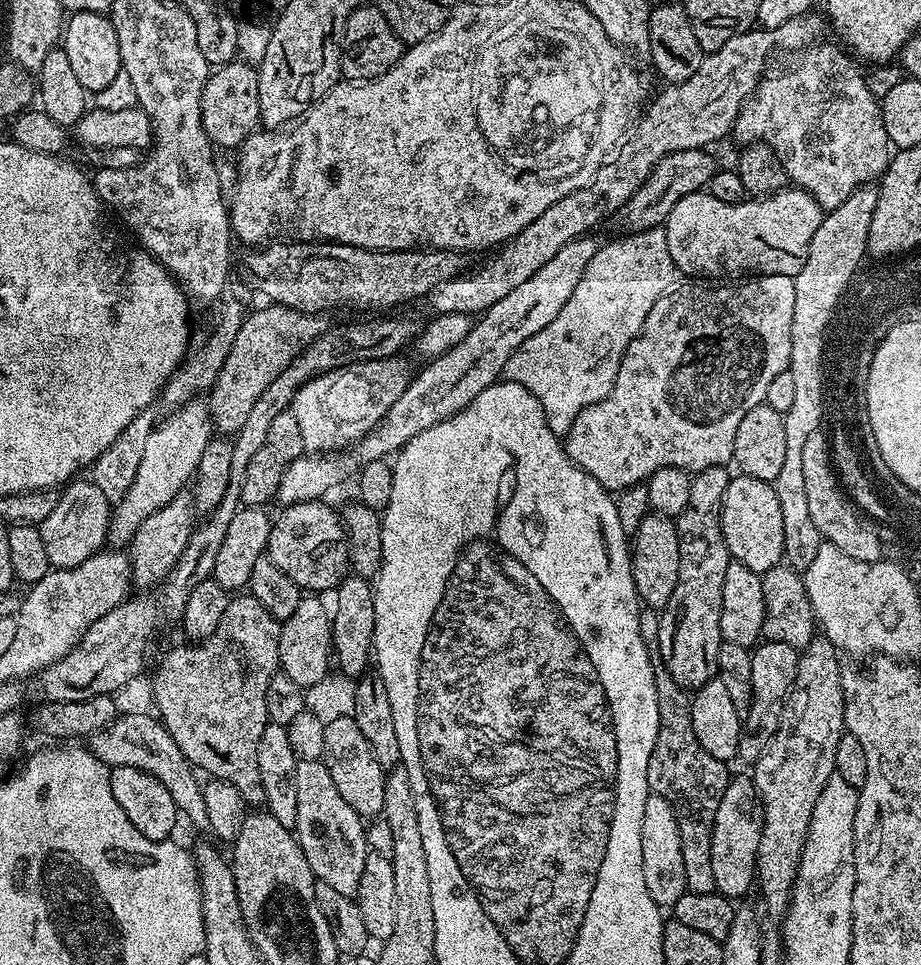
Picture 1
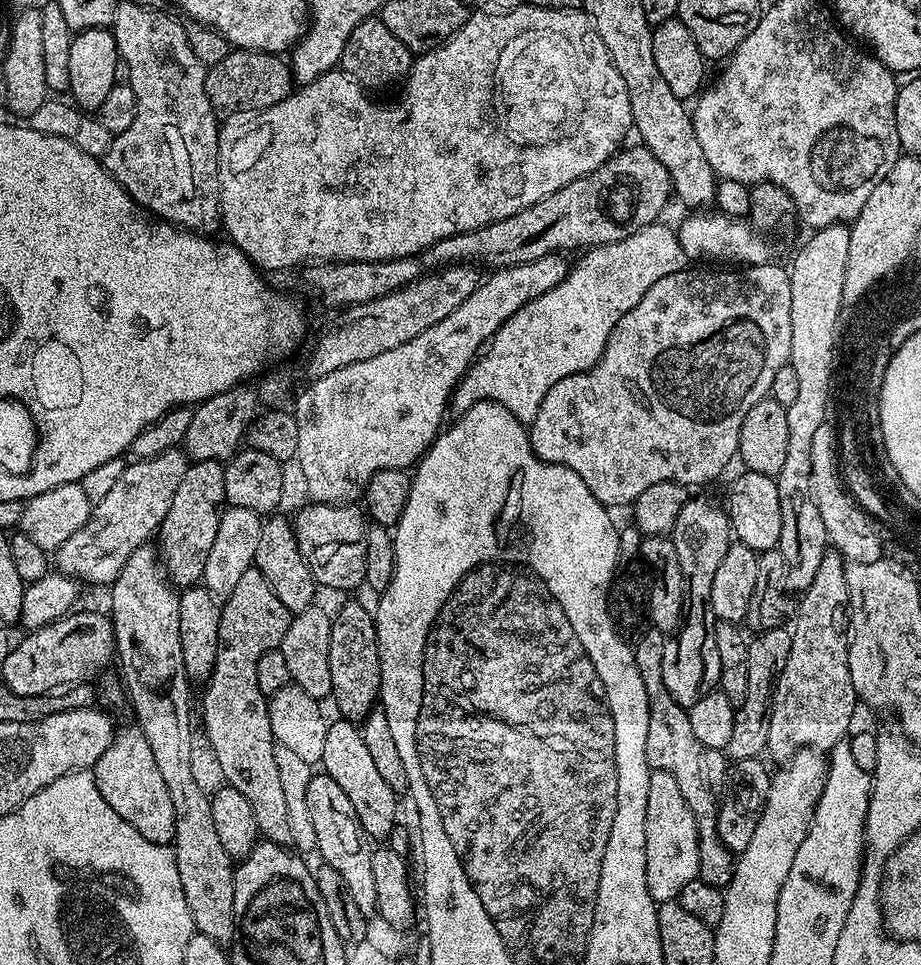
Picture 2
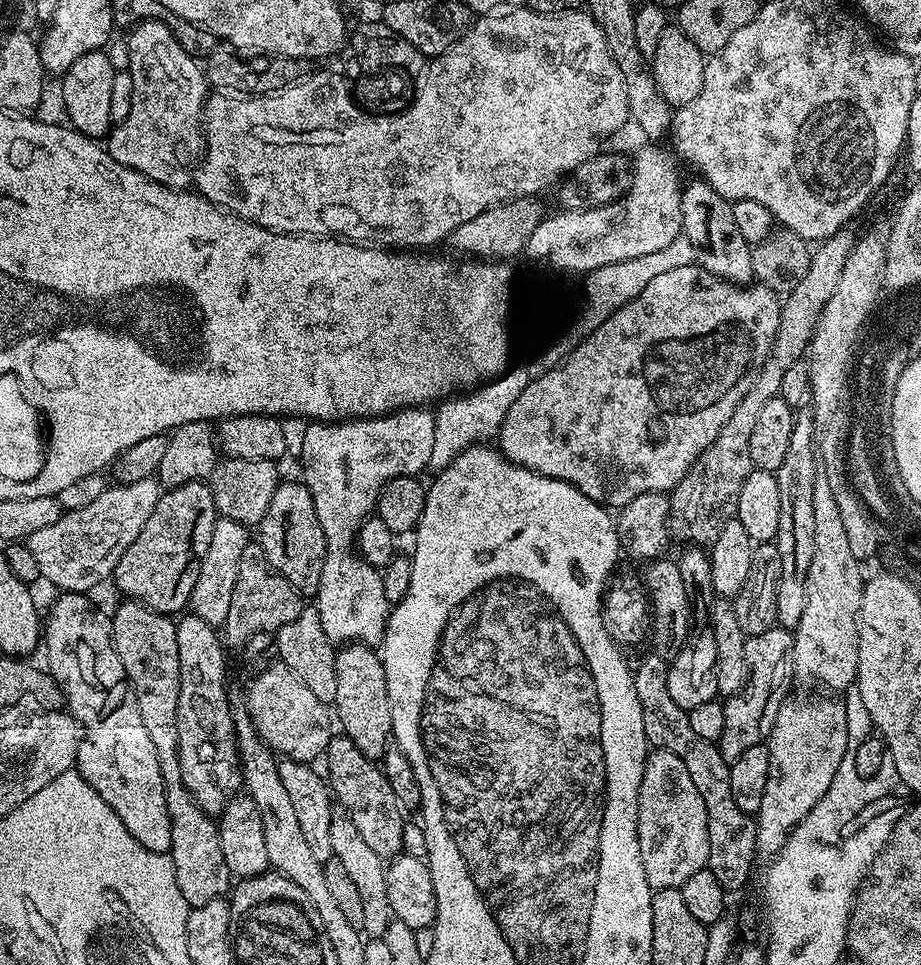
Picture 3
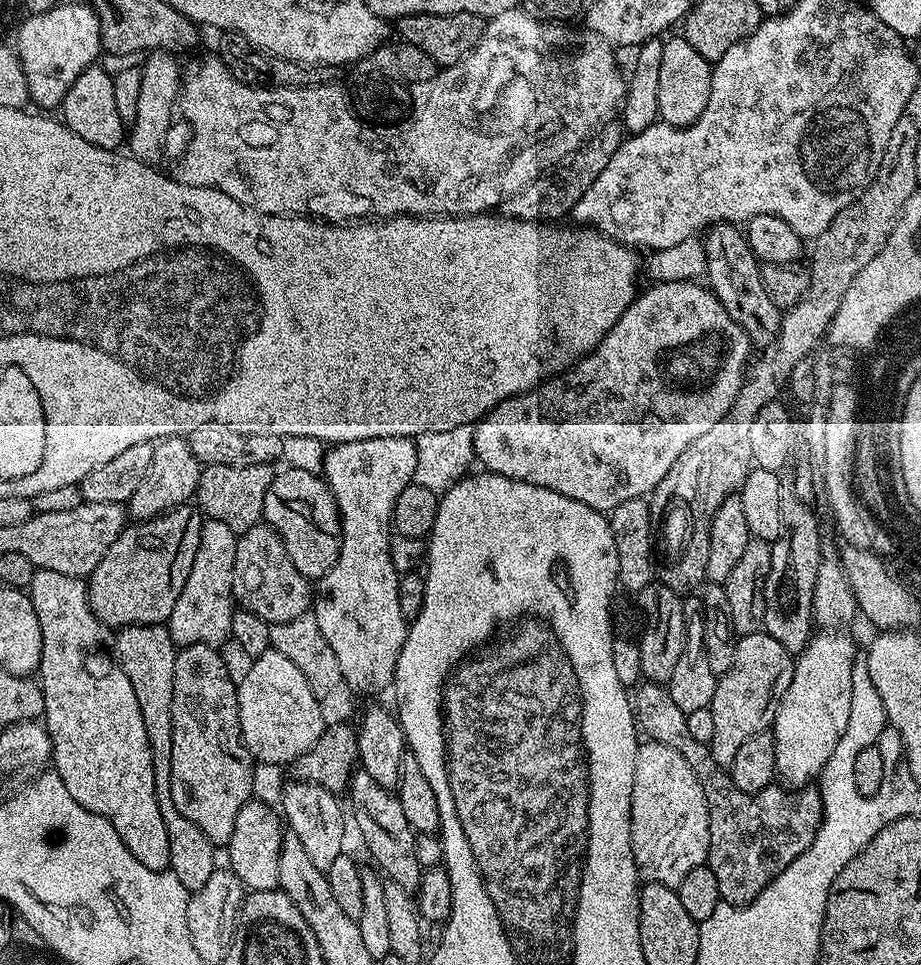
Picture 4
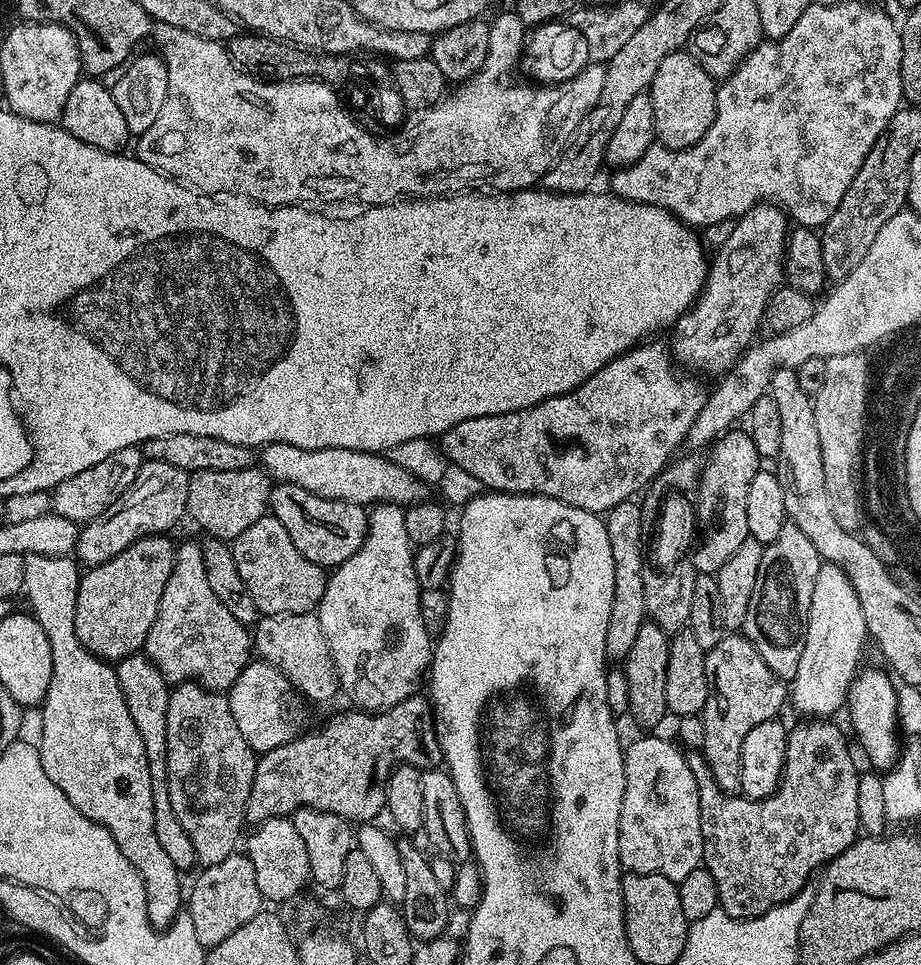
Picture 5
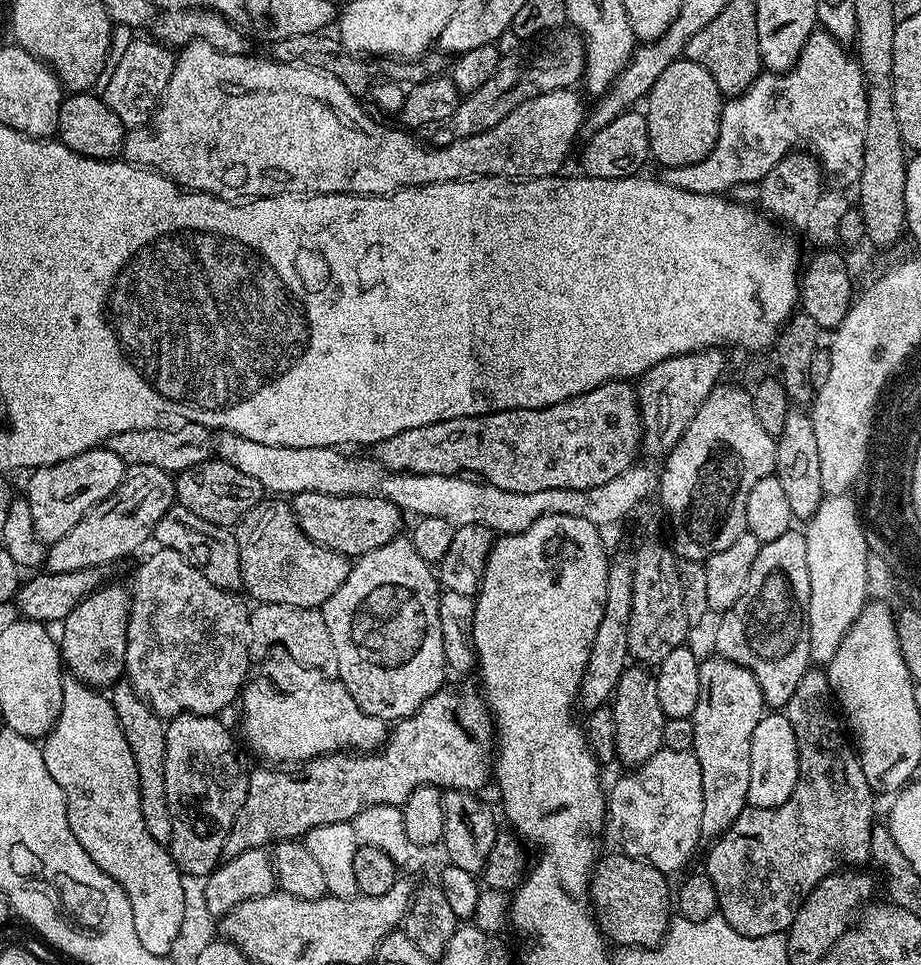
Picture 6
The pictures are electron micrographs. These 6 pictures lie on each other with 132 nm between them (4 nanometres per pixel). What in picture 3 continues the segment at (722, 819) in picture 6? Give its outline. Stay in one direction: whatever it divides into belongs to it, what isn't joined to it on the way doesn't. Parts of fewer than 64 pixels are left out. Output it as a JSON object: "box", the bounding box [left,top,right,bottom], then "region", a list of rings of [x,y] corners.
{"box":[718,626,796,766],"region":[[[779,626],[766,630],[766,634],[754,634],[745,639],[746,662],[749,664],[746,686],[723,701],[725,722],[718,747],[722,758],[729,766],[750,746],[765,743],[772,732],[774,718],[785,703],[788,687],[794,684],[796,667],[792,661],[792,637],[789,629]]]}

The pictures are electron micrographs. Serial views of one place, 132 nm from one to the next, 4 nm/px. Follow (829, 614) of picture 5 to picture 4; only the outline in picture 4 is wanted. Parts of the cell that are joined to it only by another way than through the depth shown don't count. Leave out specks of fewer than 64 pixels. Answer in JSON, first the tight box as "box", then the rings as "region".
{"box":[770,630,858,790],"region":[[[820,630],[795,657],[796,669],[770,729],[776,737],[776,771],[785,785],[799,790],[823,772],[850,719],[852,663],[858,652],[844,630]]]}

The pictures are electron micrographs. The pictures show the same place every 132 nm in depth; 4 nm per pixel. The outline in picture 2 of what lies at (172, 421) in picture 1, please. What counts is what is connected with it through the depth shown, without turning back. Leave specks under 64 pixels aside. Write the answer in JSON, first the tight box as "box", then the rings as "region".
{"box":[54,450,189,585],"region":[[[173,450],[166,454],[158,454],[153,460],[136,460],[125,467],[122,478],[106,494],[106,498],[95,501],[92,512],[88,515],[86,526],[78,530],[54,553],[55,567],[63,576],[71,576],[77,582],[85,585],[109,585],[116,581],[122,566],[126,566],[126,558],[134,554],[142,545],[149,543],[159,533],[160,523],[166,518],[166,510],[174,502],[174,494],[189,466],[189,459],[183,451]]]}

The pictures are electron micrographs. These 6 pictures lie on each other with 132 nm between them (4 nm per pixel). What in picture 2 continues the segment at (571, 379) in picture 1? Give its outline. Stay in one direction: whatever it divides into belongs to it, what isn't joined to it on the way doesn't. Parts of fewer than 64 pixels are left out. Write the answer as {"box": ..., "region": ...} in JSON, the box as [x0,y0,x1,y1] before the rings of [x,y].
{"box":[451,224,676,426],"region":[[[647,224],[625,240],[593,247],[581,256],[584,257],[554,290],[546,290],[546,294],[522,306],[491,337],[486,351],[464,373],[451,394],[453,413],[470,410],[470,406],[483,400],[493,400],[506,406],[525,426],[531,425],[550,386],[570,378],[570,374],[595,368],[614,326],[642,302],[642,294],[658,278],[676,272],[668,268],[668,252],[658,252],[654,224]]]}

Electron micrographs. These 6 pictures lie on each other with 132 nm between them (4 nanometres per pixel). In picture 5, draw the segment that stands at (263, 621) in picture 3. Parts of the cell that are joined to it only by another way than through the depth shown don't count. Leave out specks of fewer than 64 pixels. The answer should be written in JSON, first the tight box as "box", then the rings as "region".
{"box":[230,514,328,616],"region":[[[266,514],[258,518],[254,526],[242,530],[242,534],[231,541],[230,547],[238,565],[238,574],[242,574],[242,582],[246,582],[250,598],[254,598],[257,613],[265,616],[306,614],[319,609],[320,599],[328,585],[325,569],[298,554],[294,542],[290,542],[290,534],[286,534],[286,526],[282,526],[276,516]]]}

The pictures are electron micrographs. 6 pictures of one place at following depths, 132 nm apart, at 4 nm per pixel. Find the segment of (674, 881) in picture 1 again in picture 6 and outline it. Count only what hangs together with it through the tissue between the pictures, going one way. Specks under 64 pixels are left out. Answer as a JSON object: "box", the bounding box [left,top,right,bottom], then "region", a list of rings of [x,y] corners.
{"box":[606,748,702,874],"region":[[[661,748],[644,764],[633,767],[625,776],[616,780],[606,796],[606,816],[616,827],[616,836],[620,839],[619,847],[625,856],[634,856],[652,864],[665,874],[673,874],[692,856],[696,843],[701,843],[702,826],[702,766],[693,752]]]}

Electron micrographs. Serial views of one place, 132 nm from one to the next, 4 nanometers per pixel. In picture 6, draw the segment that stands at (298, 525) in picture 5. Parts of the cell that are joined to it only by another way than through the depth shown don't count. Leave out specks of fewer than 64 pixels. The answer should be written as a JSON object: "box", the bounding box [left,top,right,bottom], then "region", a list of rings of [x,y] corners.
{"box":[291,492,402,558],"region":[[[298,492],[291,497],[292,513],[306,538],[349,558],[365,556],[378,546],[401,535],[402,513],[394,502],[381,496],[331,496],[317,492]]]}

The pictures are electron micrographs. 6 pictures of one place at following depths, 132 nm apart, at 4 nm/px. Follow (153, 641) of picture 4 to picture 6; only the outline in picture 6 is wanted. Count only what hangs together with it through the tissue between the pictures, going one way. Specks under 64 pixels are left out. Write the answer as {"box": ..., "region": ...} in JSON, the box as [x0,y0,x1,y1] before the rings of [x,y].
{"box":[110,682,172,846],"region":[[[127,682],[113,684],[110,699],[114,706],[114,714],[118,714],[118,722],[122,726],[122,734],[126,734],[126,742],[130,742],[130,750],[134,754],[134,766],[138,766],[138,782],[142,798],[142,819],[146,822],[146,830],[150,830],[154,842],[165,846],[172,843],[172,805],[166,802],[166,727],[165,721],[133,690]]]}

